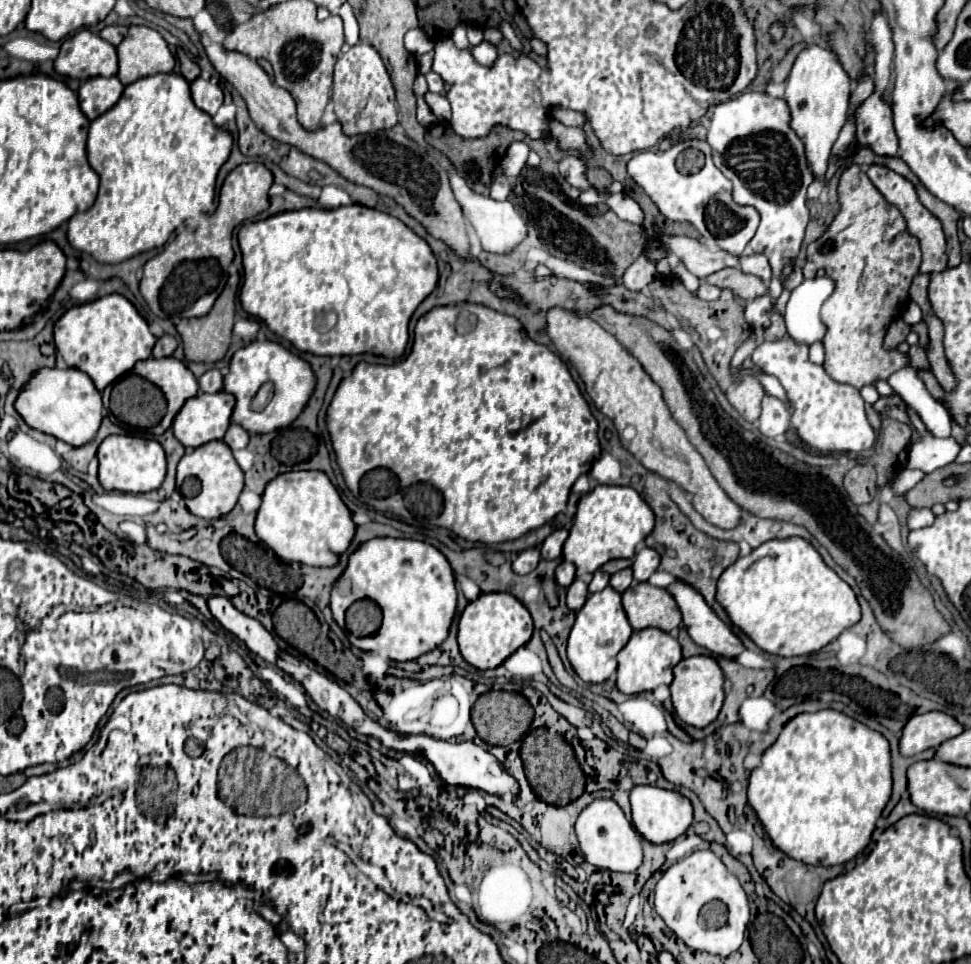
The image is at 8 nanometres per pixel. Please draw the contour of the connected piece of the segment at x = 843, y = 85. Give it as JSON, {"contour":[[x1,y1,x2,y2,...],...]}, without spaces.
{"contour":[[811,44,799,52,785,84,787,84,785,100,791,108,791,128,805,144,807,158,815,172,815,178,823,180,831,156,831,146,835,144,849,116,851,78,837,60,837,54,829,46]]}

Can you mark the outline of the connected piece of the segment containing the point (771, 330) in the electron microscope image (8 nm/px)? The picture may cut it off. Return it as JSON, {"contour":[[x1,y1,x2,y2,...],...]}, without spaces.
{"contour":[[773,308,773,312,771,312,771,326,765,330,765,338,767,340,779,340,779,338,783,338,787,332,785,332,785,324,783,320,781,320,781,316,779,316,779,312]]}

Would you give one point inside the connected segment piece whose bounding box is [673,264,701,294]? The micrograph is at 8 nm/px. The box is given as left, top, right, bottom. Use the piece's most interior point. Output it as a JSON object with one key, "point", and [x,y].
{"point":[690,282]}

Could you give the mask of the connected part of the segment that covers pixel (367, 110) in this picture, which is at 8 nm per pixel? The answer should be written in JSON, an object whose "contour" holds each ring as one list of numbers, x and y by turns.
{"contour":[[355,44,343,52,335,64,333,104,345,134,365,134,381,128,391,128,399,122,395,90,379,52,371,44]]}

